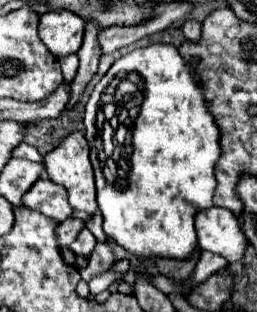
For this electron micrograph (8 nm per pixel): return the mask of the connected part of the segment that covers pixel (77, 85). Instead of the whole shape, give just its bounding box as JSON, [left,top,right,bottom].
[65,21,103,111]

